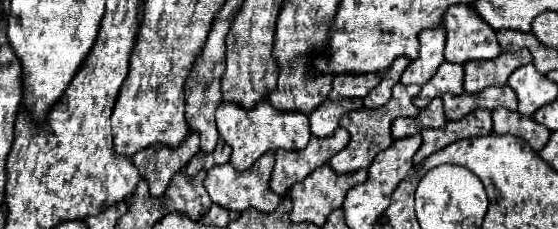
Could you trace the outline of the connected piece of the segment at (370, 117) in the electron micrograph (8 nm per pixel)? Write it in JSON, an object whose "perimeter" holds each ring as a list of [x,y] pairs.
{"perimeter":[[[397,83],[393,87],[393,97],[383,107],[377,107],[377,109],[363,107],[359,111],[349,111],[347,115],[343,115],[339,119],[339,125],[349,131],[351,141],[343,151],[339,151],[337,155],[331,157],[331,161],[329,161],[331,169],[337,171],[337,173],[351,173],[351,171],[357,171],[357,169],[367,169],[371,165],[371,161],[375,159],[375,155],[379,151],[387,149],[393,143],[393,137],[391,137],[393,119],[397,119],[397,117],[415,117],[417,113],[419,113],[419,109],[413,105],[413,101],[407,93],[407,87],[403,83]]]}

